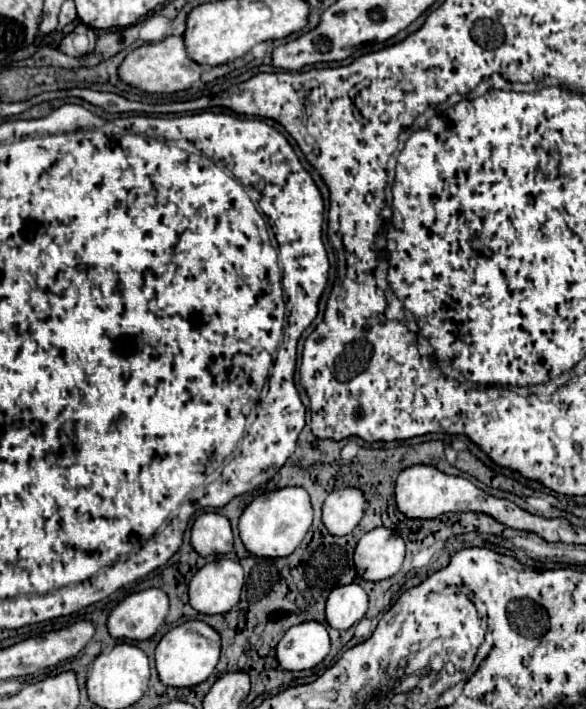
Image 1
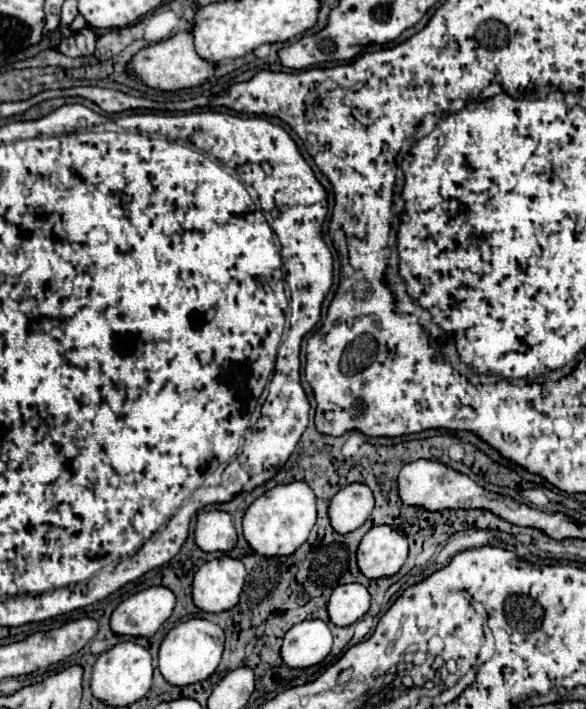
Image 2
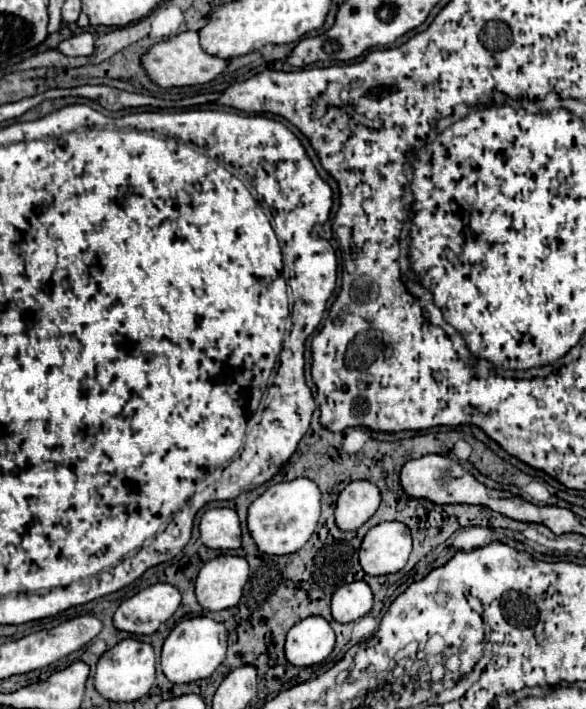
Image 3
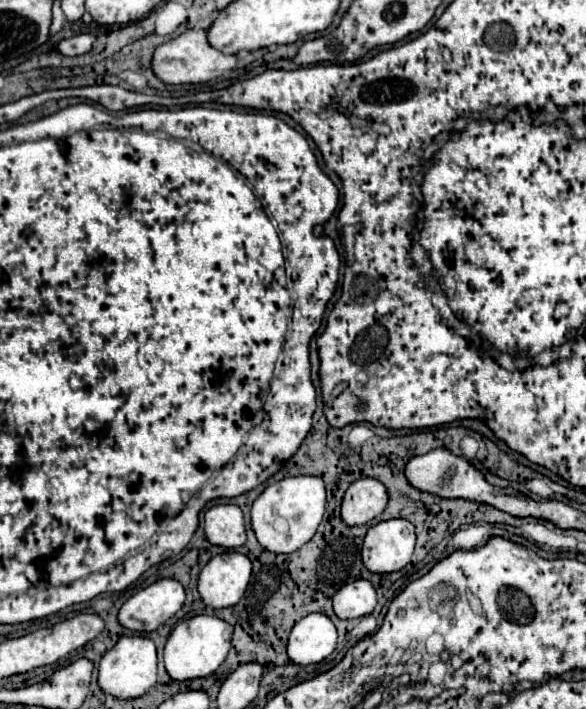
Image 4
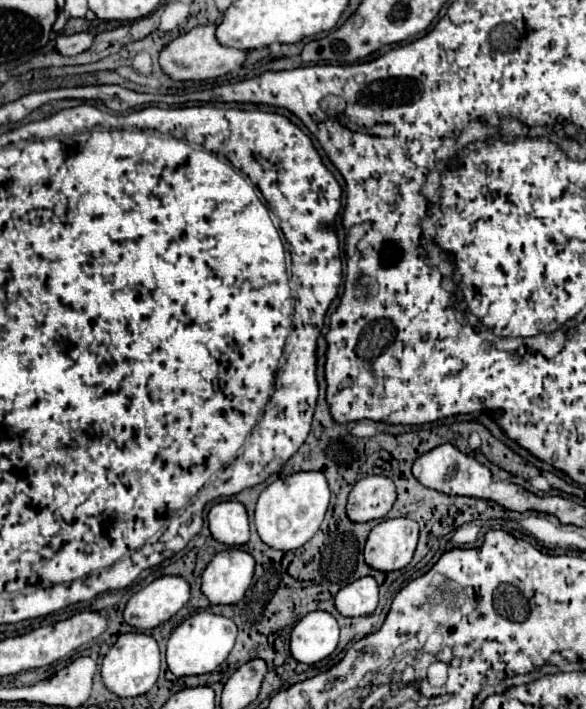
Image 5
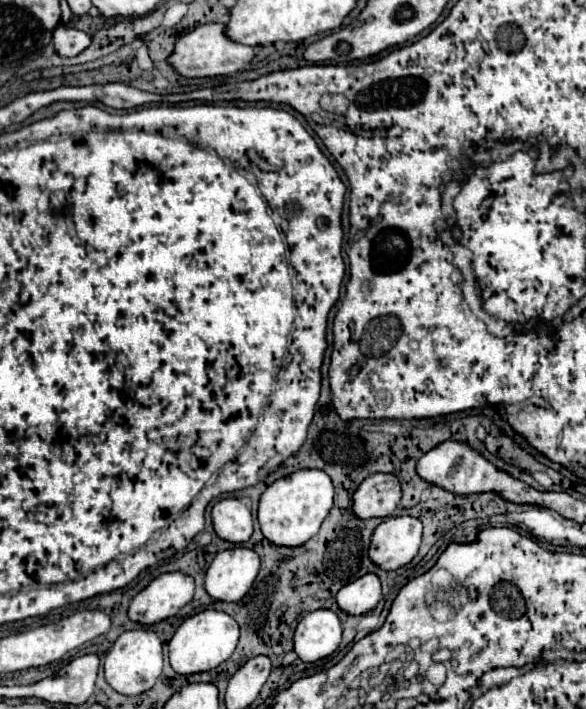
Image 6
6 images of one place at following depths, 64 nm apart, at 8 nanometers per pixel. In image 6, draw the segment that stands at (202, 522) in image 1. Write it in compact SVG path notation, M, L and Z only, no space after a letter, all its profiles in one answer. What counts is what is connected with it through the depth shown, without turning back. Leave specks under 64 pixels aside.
M224 498L212 508L214 530L222 540L240 544L254 532L252 510L238 498Z

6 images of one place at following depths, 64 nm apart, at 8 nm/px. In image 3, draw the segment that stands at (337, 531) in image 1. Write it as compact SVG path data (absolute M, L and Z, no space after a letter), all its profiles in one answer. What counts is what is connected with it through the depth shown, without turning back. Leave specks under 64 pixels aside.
M368 480L350 482L338 496L336 524L340 530L356 530L368 522L380 506L380 488Z

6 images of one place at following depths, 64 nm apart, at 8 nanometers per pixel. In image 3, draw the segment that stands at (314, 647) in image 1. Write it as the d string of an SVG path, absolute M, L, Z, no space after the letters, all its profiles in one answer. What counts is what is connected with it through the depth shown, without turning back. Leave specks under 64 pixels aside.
M308 616L300 620L286 638L286 658L294 666L312 666L326 660L334 648L336 636L328 620Z

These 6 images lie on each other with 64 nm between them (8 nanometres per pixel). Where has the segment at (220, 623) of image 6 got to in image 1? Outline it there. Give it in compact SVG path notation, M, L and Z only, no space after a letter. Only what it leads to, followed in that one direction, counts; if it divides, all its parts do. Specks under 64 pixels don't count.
M190 620L172 628L156 646L156 670L166 686L188 688L204 682L216 668L220 658L220 634L206 622Z

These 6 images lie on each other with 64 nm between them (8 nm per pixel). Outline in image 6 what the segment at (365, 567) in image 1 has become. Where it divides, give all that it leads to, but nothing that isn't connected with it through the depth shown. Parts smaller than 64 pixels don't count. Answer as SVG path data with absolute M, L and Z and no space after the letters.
M396 516L384 520L372 536L370 558L382 570L398 570L406 566L420 550L422 522L412 516Z

